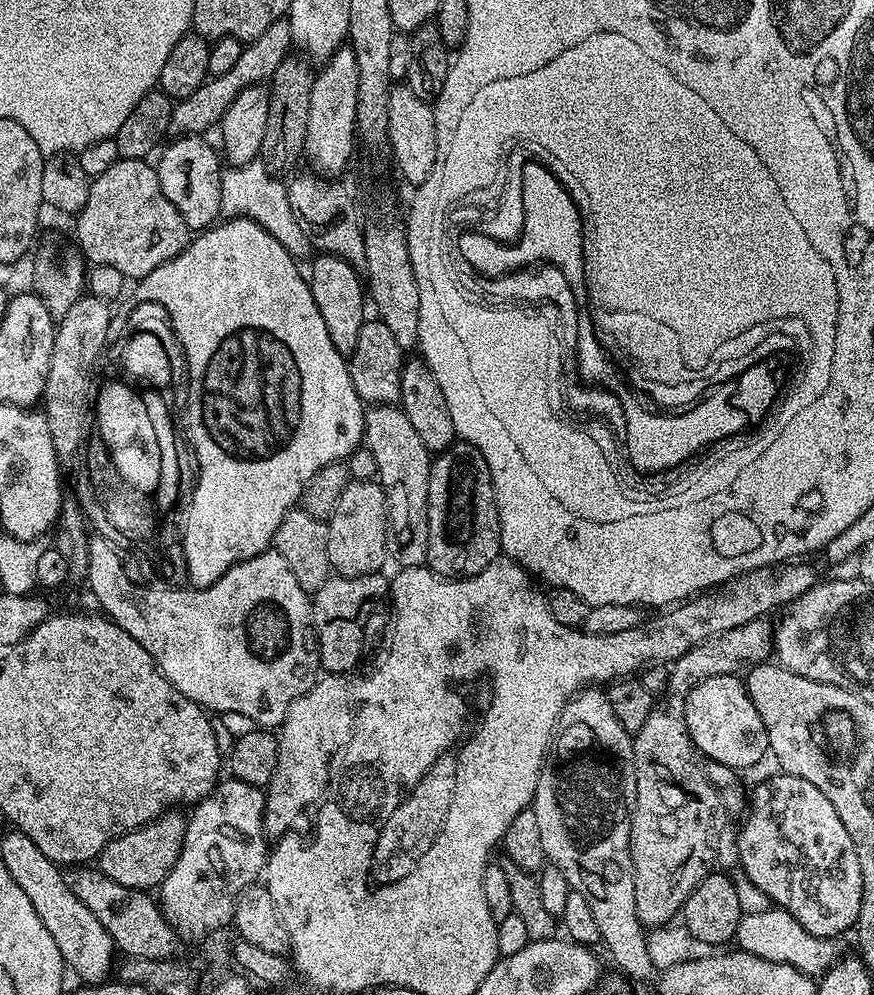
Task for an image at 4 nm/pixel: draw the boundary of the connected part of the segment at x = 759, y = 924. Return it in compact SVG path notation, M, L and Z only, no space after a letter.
M770 906L761 913L741 915L735 943L739 951L749 952L763 960L794 966L807 976L819 978L836 963L838 953L831 939L810 934L785 908Z

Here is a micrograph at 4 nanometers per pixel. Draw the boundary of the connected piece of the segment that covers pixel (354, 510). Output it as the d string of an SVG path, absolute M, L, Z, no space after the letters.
M353 479L342 490L342 498L338 498L338 506L334 506L331 516L326 521L328 525L328 549L330 550L330 566L337 576L361 576L374 574L383 569L384 563L389 563L388 555L388 503L384 487L375 479Z

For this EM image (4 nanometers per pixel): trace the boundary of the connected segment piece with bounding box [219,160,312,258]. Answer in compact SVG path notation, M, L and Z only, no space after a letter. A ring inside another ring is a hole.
M258 160L250 163L225 167L221 171L219 208L225 219L247 218L262 226L268 233L273 234L282 246L286 247L288 253L297 258L303 258L312 247L293 218L293 211L290 209L287 185Z

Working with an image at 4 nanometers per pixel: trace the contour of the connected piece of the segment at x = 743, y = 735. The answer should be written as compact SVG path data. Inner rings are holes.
M739 675L698 682L684 703L684 721L697 753L709 756L707 759L713 764L743 770L769 755L766 726L762 726L762 718L758 718L758 710L754 710L754 702L750 702L750 694Z

